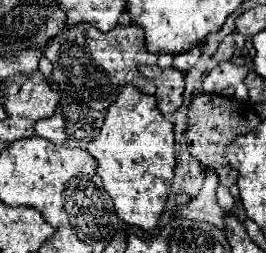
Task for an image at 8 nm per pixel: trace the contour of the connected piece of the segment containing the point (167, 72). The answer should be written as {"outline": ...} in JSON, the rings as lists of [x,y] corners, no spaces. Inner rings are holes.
{"outline":[[[142,65],[140,73],[156,83],[156,101],[158,109],[168,117],[172,115],[184,101],[184,73],[168,67],[162,69],[158,65]]]}

